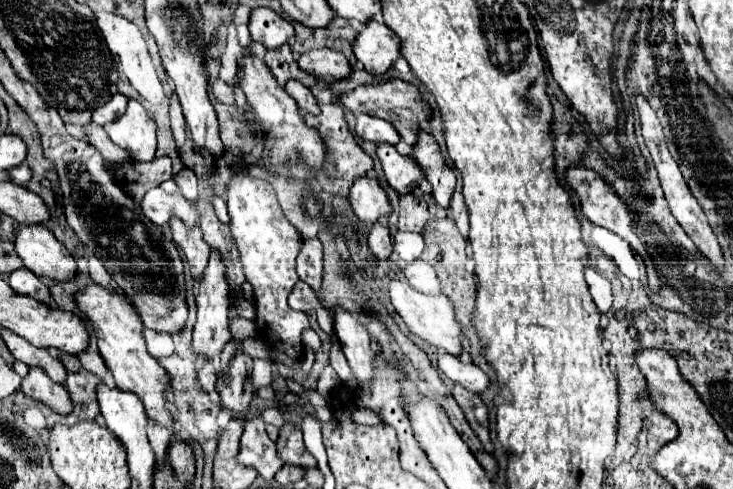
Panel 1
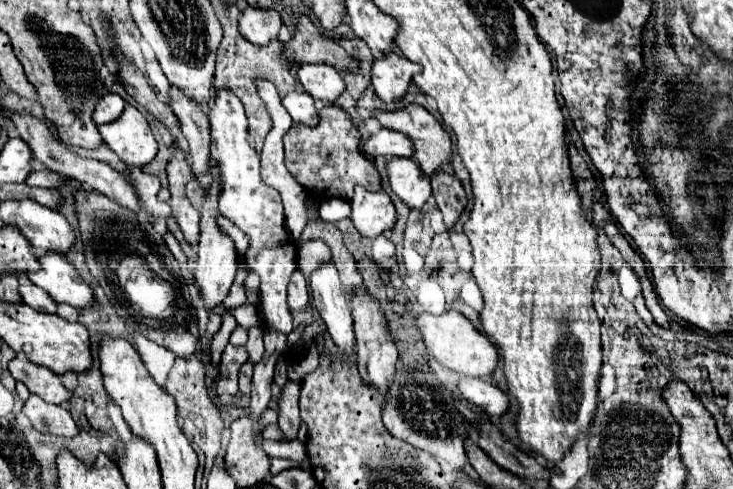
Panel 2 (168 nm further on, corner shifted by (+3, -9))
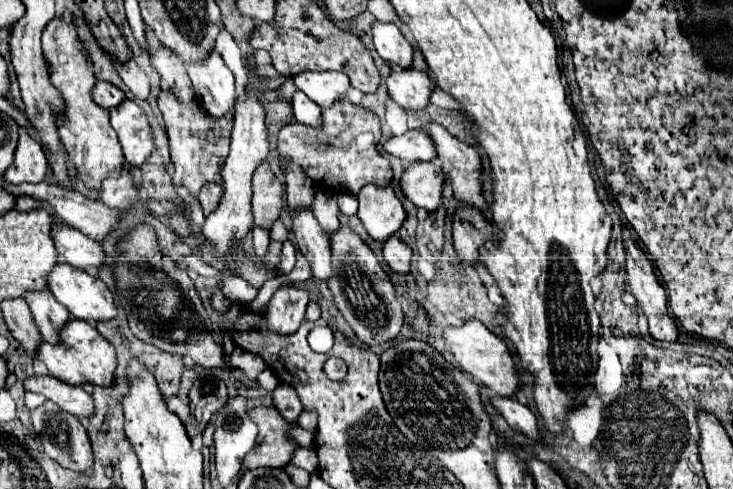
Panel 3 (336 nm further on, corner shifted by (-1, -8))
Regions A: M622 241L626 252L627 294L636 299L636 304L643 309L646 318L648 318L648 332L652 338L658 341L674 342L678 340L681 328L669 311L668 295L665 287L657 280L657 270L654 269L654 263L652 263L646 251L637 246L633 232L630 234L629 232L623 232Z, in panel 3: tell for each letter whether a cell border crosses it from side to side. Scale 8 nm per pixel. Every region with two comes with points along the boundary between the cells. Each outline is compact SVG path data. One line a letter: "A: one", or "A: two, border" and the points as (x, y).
A: one

